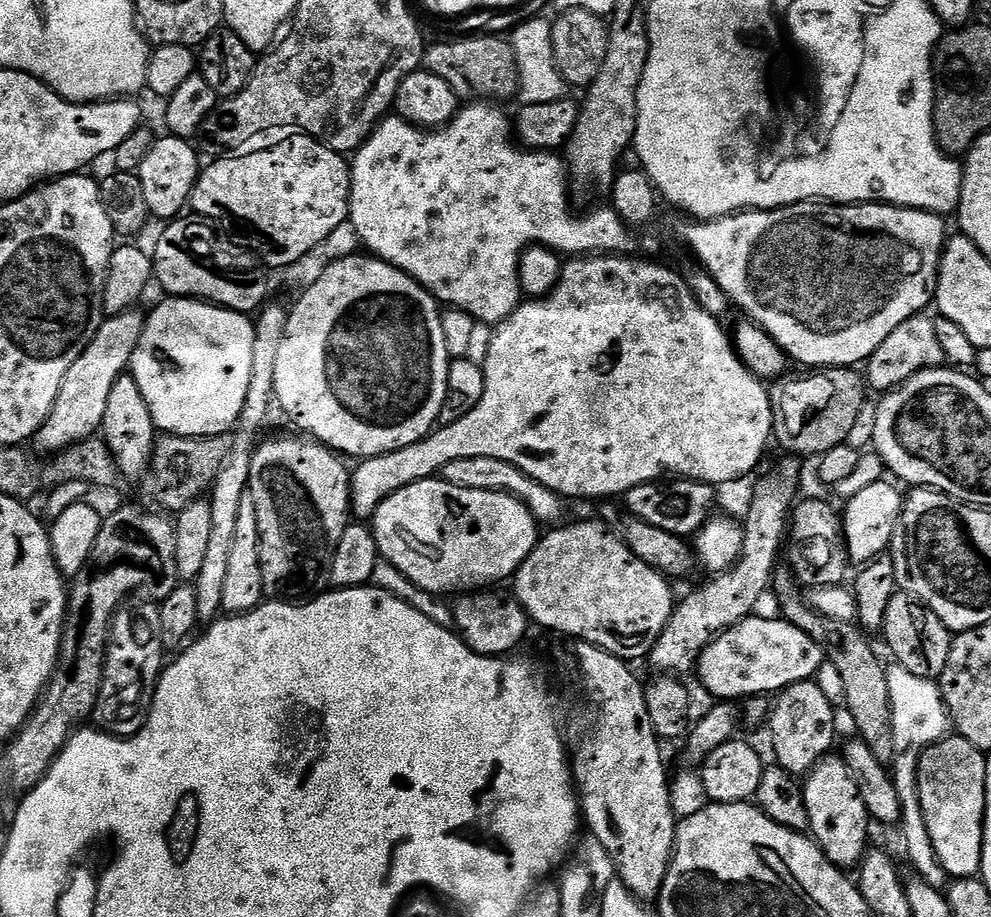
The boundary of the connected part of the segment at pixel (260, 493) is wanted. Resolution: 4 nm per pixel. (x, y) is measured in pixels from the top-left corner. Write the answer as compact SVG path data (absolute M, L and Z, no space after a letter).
M280 436L277 440L268 440L262 446L260 444L253 451L250 462L248 491L254 494L254 510L258 510L264 595L272 602L312 598L329 587L328 575L338 542L342 542L342 534L346 534L353 515L352 477L350 468L343 464L345 461L323 444L296 436Z

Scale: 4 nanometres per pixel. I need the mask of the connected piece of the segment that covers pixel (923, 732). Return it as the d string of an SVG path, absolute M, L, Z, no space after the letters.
M893 663L888 668L890 682L890 706L894 718L894 755L890 771L894 790L898 790L900 803L899 831L904 831L904 848L908 851L908 860L916 867L915 875L930 886L943 889L950 877L938 862L938 854L934 854L934 846L930 842L930 830L926 830L926 818L922 814L920 787L916 772L920 768L920 756L932 744L944 739L950 732L948 707L940 693L937 681L918 678L918 674L910 674L902 665Z

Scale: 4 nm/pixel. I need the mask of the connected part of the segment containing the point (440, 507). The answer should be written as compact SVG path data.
M433 478L431 480L419 480L410 486L406 486L402 490L398 490L394 494L390 494L390 498L386 498L378 506L376 515L371 517L370 527L372 533L376 536L376 544L380 548L380 555L387 563L392 564L398 570L402 570L402 574L406 574L406 578L410 578L420 588L424 588L433 594L445 594L444 592L456 592L455 594L468 594L473 590L484 590L489 586L496 586L499 580L515 577L517 570L522 566L522 562L526 562L526 558L534 550L538 539L538 521L532 512L520 499L516 496L510 496L506 492L491 492L490 490L482 490L481 488L463 488L462 486L454 486L450 482L446 482L442 478Z

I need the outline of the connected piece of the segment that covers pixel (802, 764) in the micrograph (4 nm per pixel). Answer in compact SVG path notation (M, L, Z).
M815 679L803 680L797 684L790 685L790 687L779 693L779 695L775 697L775 700L770 708L770 715L766 720L766 727L773 732L776 764L792 776L797 778L807 777L808 773L811 772L825 756L833 751L832 743L836 740L837 709L830 702L830 698L826 698L826 694L822 694L822 690L816 685Z

